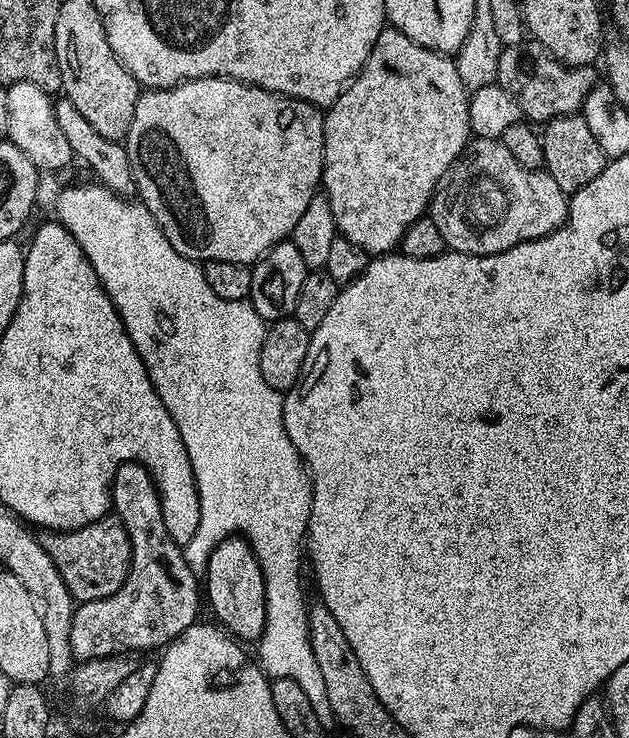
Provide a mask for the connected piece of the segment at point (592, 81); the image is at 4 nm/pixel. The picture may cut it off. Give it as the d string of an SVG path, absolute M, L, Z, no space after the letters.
M528 38L518 46L501 47L496 83L518 102L521 117L532 122L547 122L559 116L575 116L583 109L590 90L598 82L596 70L591 64L569 68L551 56L537 40Z

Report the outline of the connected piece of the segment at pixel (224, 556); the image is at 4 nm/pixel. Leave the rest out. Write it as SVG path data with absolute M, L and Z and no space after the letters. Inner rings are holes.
M235 535L220 542L211 552L204 578L204 594L217 617L214 618L233 637L257 641L265 628L265 578L247 540Z

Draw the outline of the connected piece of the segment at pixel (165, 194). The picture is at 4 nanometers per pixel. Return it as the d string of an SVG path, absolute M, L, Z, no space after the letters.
M207 76L187 80L184 84L176 84L172 88L141 91L134 106L134 122L130 122L126 147L130 166L134 170L139 203L143 204L146 210L150 210L150 214L166 234L170 246L174 246L178 254L189 256L197 262L217 260L251 266L260 257L265 256L275 244L291 237L294 226L298 226L298 218L302 218L306 206L310 206L310 198L318 194L324 175L324 112L315 104L280 96L265 88L244 84L240 80L230 80L227 76Z

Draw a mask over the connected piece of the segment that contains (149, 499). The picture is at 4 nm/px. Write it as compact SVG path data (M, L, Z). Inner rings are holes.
M133 460L120 464L112 479L112 502L114 515L124 523L132 547L132 561L128 580L114 594L101 600L76 604L76 613L70 622L70 650L77 661L97 660L103 656L123 656L141 654L151 648L163 649L174 638L178 638L189 626L197 623L202 606L202 588L196 580L197 573L186 562L181 545L177 544L173 533L162 518L160 492L152 476L142 465Z

